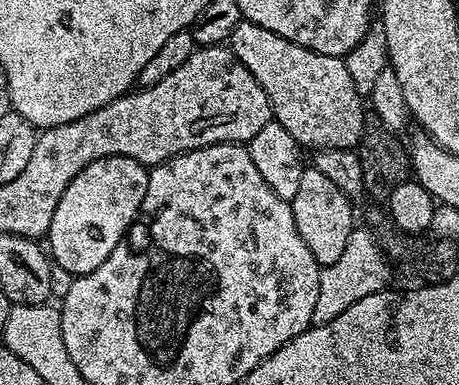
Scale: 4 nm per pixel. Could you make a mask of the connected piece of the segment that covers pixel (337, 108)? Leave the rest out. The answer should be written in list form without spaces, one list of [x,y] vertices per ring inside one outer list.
[[[241,21],[237,29],[233,29],[229,40],[231,52],[243,62],[257,77],[261,89],[271,102],[271,114],[274,122],[279,123],[289,132],[289,137],[299,143],[300,148],[308,149],[355,149],[363,138],[365,126],[364,100],[354,87],[353,78],[349,75],[344,60],[338,55],[322,55],[310,51],[307,47],[297,45],[269,29],[261,29],[261,25]]]

